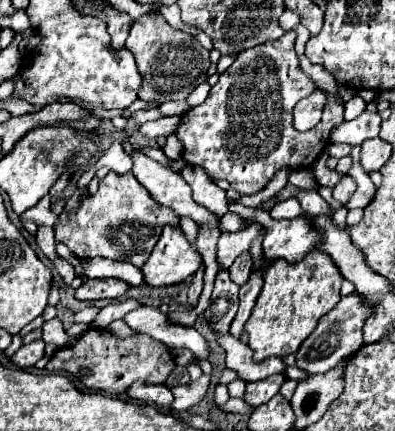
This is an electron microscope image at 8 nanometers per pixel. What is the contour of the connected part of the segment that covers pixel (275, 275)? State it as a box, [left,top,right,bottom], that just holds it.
[246,251,342,361]

